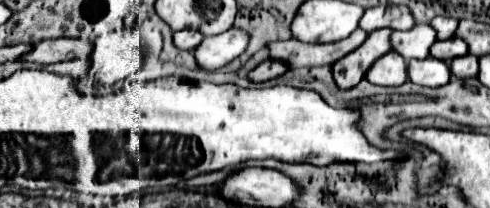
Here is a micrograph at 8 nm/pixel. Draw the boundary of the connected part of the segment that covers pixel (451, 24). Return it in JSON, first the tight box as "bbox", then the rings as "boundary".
{"bbox":[430,17,458,39],"boundary":[[[434,17],[432,21],[430,21],[430,25],[436,29],[436,33],[438,33],[438,39],[450,39],[450,37],[454,37],[454,33],[456,33],[456,29],[458,29],[458,19],[454,19],[454,17]]]}

